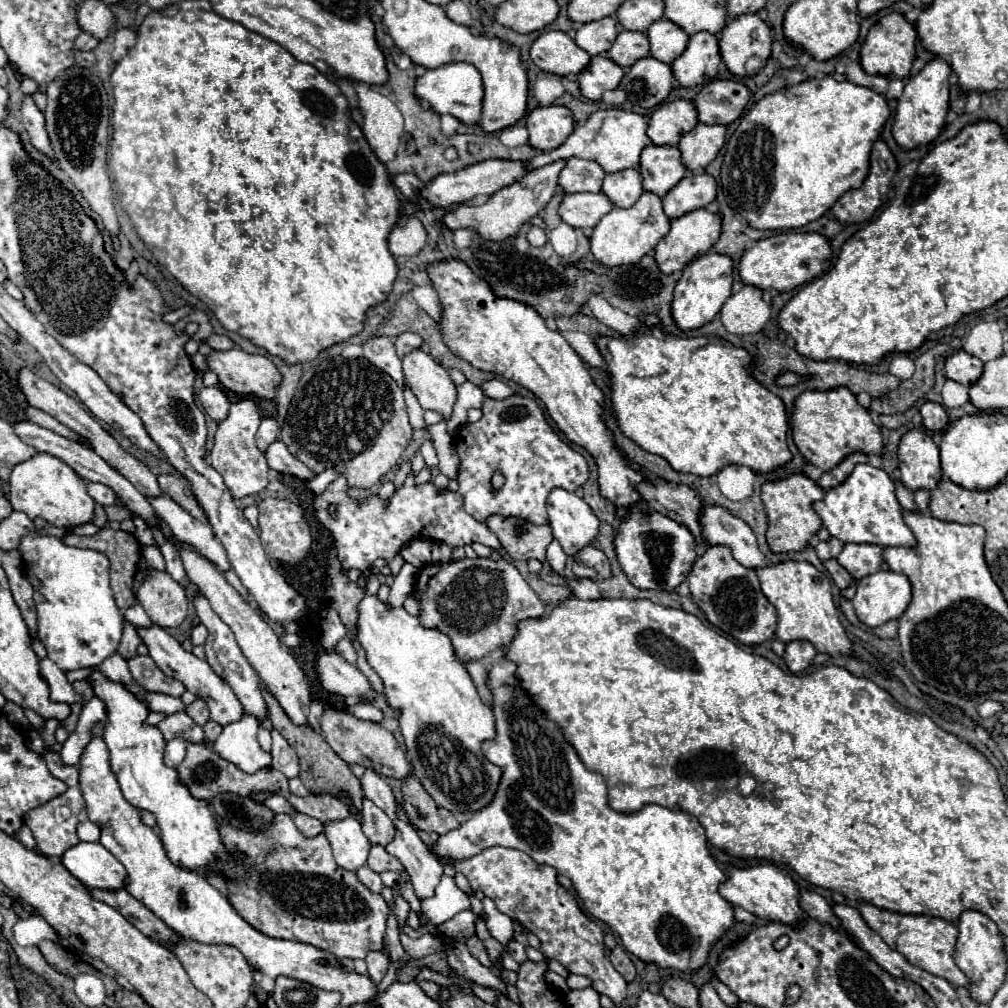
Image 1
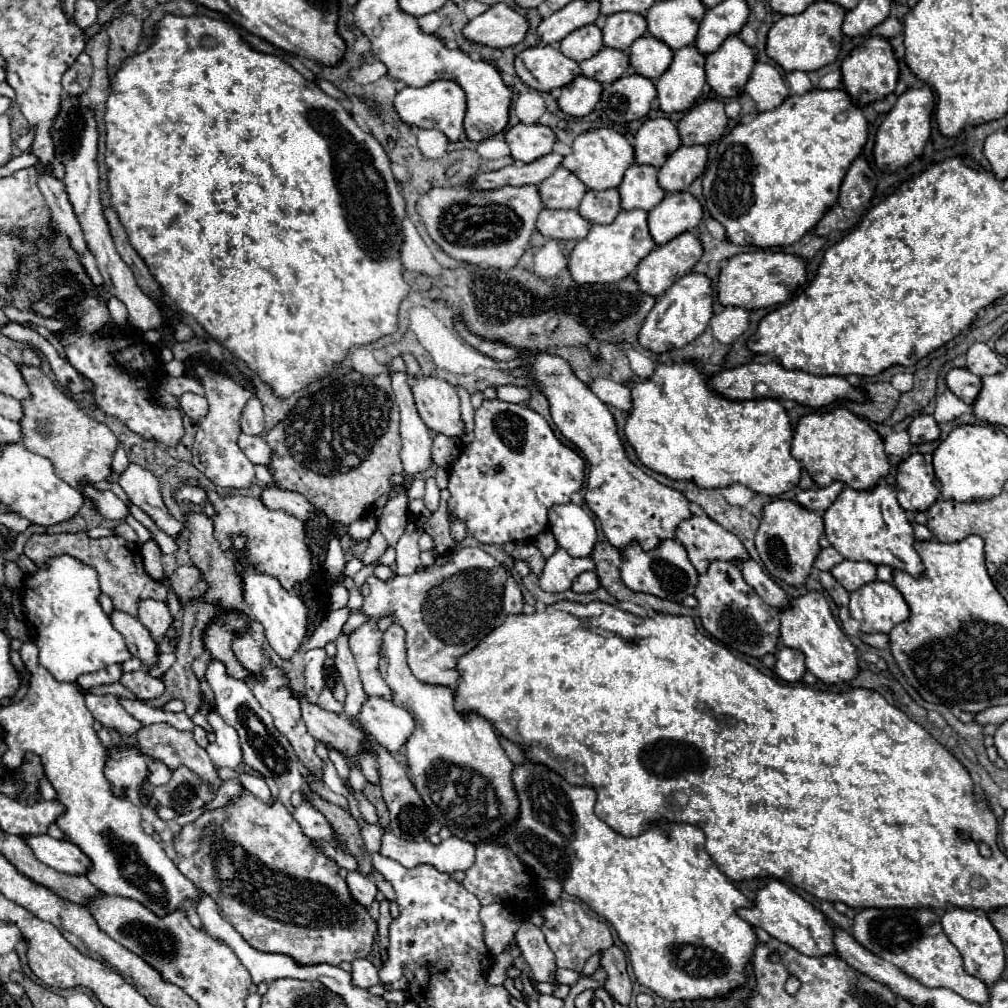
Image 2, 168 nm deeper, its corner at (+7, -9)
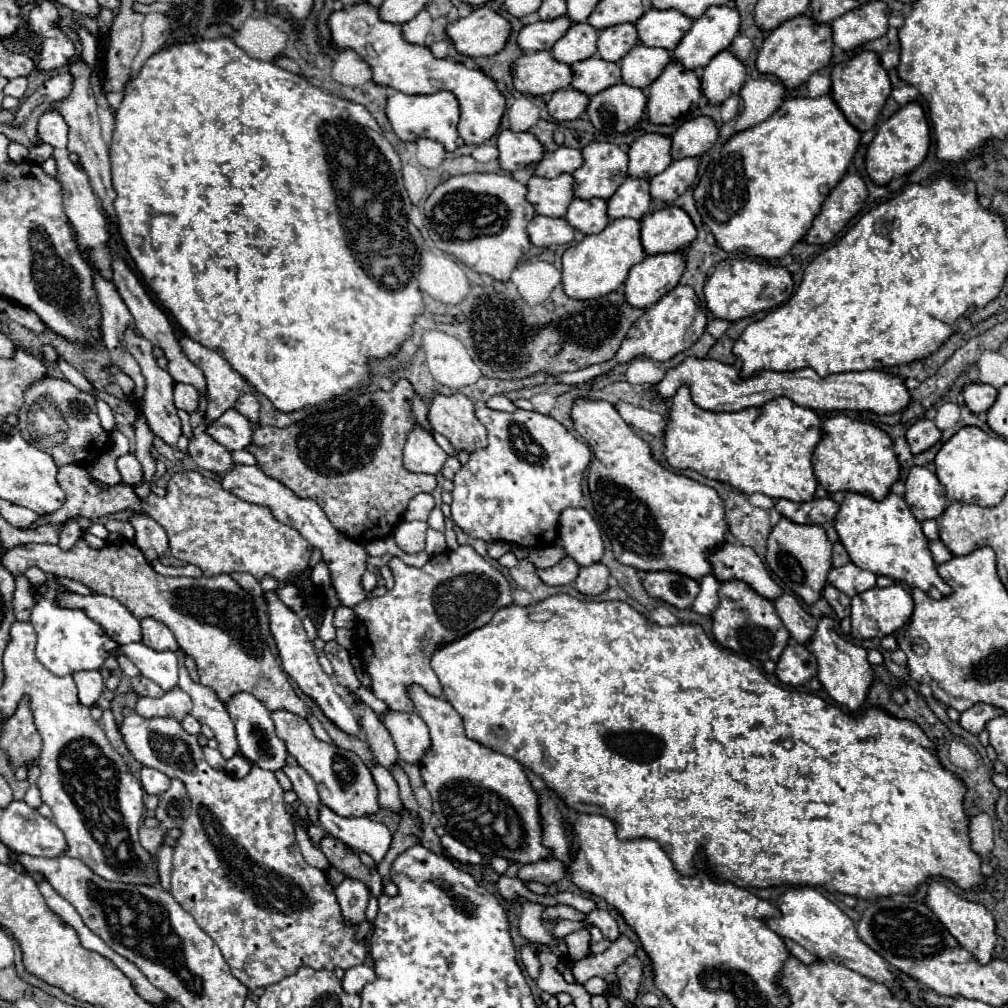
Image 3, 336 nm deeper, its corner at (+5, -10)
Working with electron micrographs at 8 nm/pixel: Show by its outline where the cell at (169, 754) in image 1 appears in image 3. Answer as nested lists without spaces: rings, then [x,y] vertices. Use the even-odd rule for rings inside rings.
[[[141,768],[139,780],[141,780],[141,786],[147,794],[157,794],[157,796],[163,794],[167,790],[167,786],[171,784],[169,776],[165,776],[163,772],[153,770],[153,768]]]

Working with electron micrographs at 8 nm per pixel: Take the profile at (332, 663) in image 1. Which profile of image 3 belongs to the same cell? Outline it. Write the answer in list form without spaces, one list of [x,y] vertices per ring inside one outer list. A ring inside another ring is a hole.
[[[387,712],[381,716],[385,728],[389,730],[397,752],[399,760],[419,764],[423,760],[423,754],[431,748],[431,736],[427,724],[419,718],[419,714],[411,712]]]

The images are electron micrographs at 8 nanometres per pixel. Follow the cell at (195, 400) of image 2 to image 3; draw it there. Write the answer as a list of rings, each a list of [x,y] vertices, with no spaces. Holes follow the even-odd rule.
[[[177,382],[175,384],[175,390],[173,390],[173,396],[175,396],[175,406],[179,410],[185,410],[185,412],[195,412],[197,410],[199,392],[191,384]]]

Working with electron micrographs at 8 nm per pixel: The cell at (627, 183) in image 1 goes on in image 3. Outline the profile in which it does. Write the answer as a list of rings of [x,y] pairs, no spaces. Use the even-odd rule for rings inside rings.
[[[575,198],[565,214],[565,220],[581,234],[599,234],[607,224],[607,202],[601,198],[579,200]]]

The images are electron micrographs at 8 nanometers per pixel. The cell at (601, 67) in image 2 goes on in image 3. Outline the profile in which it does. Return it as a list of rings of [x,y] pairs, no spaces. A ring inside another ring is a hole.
[[[599,56],[575,62],[571,66],[571,72],[573,72],[571,86],[587,96],[595,96],[599,90],[605,90],[607,86],[615,86],[615,82],[621,82],[619,64],[607,62]]]

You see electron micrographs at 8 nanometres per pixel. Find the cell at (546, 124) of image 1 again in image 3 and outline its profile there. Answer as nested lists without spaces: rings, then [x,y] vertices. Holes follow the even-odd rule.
[[[503,130],[497,138],[499,150],[499,166],[505,172],[533,168],[535,162],[541,162],[545,148],[543,144],[529,132],[511,132]]]

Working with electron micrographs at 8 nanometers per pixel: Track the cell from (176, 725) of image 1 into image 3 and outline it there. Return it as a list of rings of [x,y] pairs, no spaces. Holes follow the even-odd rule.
[[[123,708],[121,710],[121,724],[119,724],[119,732],[123,736],[123,742],[125,746],[129,748],[129,752],[147,768],[155,768],[163,774],[167,774],[169,778],[179,778],[187,792],[189,792],[189,798],[191,798],[191,814],[189,818],[185,820],[185,824],[181,826],[181,832],[183,836],[177,840],[177,846],[173,848],[173,876],[171,876],[171,894],[173,898],[197,920],[197,924],[215,940],[215,944],[219,946],[223,958],[227,960],[233,976],[243,982],[249,990],[255,990],[257,986],[269,986],[269,984],[275,984],[275,982],[281,982],[283,978],[291,976],[297,972],[299,966],[311,966],[315,970],[335,970],[335,968],[351,968],[351,966],[357,966],[357,964],[363,964],[365,960],[365,954],[367,954],[367,948],[363,942],[355,942],[355,930],[357,926],[345,926],[343,920],[341,920],[341,910],[339,910],[339,902],[335,898],[335,892],[333,892],[333,886],[325,880],[327,874],[319,868],[313,868],[309,866],[301,852],[299,852],[299,844],[295,840],[295,830],[293,830],[293,824],[289,820],[289,814],[285,810],[285,802],[283,802],[283,788],[279,786],[275,774],[271,770],[259,770],[259,766],[253,766],[251,772],[245,776],[245,778],[233,778],[221,770],[215,770],[211,768],[205,758],[203,758],[203,752],[201,752],[201,746],[197,742],[197,736],[193,734],[187,734],[181,724],[173,718],[141,718],[135,710],[131,708]]]

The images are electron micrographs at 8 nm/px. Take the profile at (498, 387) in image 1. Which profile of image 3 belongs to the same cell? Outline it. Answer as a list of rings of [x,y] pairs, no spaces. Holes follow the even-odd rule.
[[[675,286],[671,292],[667,292],[657,304],[653,304],[651,308],[647,308],[643,312],[643,316],[635,322],[635,326],[631,326],[631,330],[627,332],[627,338],[623,340],[623,346],[617,350],[615,358],[611,362],[603,362],[597,366],[589,366],[583,370],[575,370],[563,376],[555,376],[555,382],[565,382],[565,384],[583,384],[589,382],[591,378],[603,374],[605,370],[611,370],[617,364],[625,364],[631,362],[633,358],[651,358],[655,362],[665,362],[669,358],[673,358],[675,354],[691,348],[697,338],[703,334],[707,324],[707,316],[701,310],[699,298],[695,296],[695,290],[691,286]]]

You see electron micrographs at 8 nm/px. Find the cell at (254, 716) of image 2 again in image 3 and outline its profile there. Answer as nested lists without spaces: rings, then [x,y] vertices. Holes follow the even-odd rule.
[[[241,692],[227,702],[227,712],[229,712],[229,716],[235,724],[237,742],[239,742],[243,756],[251,758],[259,768],[265,768],[265,770],[271,770],[271,772],[281,770],[287,764],[287,748],[275,734],[271,712],[257,698],[253,698],[247,692]]]

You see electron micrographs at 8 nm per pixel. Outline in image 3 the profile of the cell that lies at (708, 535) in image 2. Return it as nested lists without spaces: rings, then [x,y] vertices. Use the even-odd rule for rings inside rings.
[[[727,542],[719,550],[715,550],[709,560],[713,564],[713,574],[719,582],[745,582],[751,590],[771,602],[779,598],[779,594],[783,594],[781,586],[769,576],[761,558],[747,546]]]

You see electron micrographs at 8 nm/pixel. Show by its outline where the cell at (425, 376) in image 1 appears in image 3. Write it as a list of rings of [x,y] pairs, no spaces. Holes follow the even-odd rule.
[[[461,392],[435,396],[429,404],[429,422],[435,432],[443,434],[455,446],[455,450],[471,454],[487,446],[487,432],[475,418],[473,400]]]

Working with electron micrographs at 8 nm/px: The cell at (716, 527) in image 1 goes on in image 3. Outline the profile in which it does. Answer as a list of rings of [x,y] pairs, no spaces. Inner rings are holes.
[[[783,594],[781,598],[777,598],[775,602],[777,614],[783,620],[785,628],[789,630],[791,638],[799,644],[805,644],[811,640],[811,634],[815,634],[815,626],[819,624],[817,618],[813,618],[811,614],[807,614],[801,604],[797,602],[795,596],[791,594]]]

